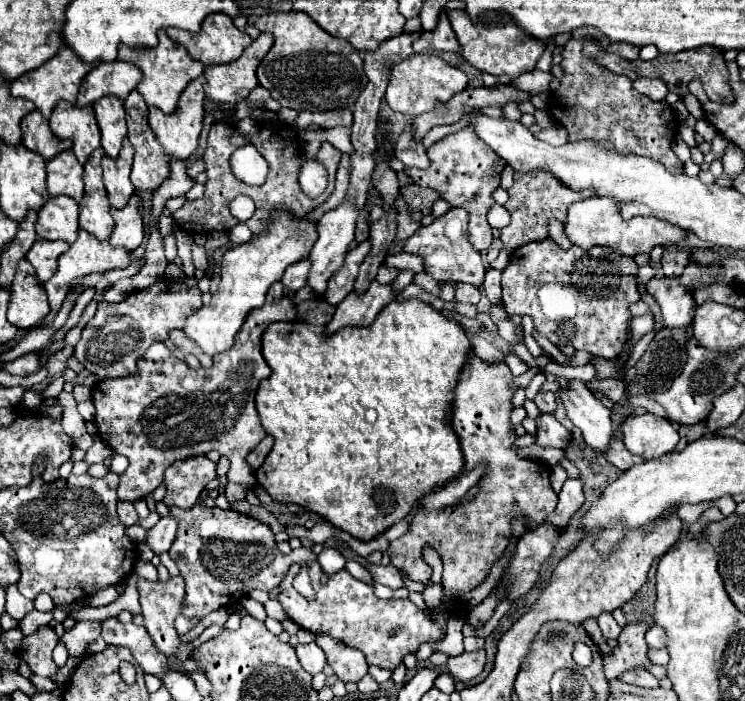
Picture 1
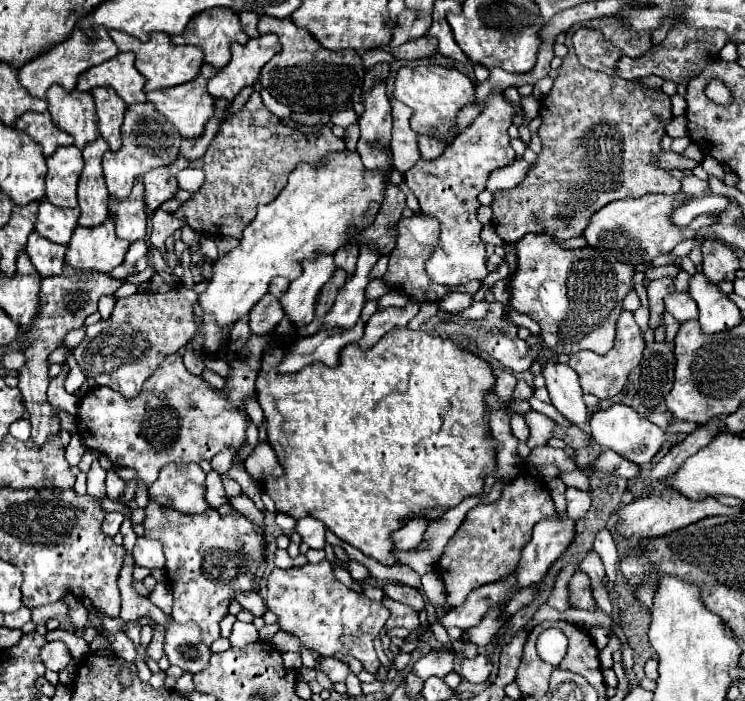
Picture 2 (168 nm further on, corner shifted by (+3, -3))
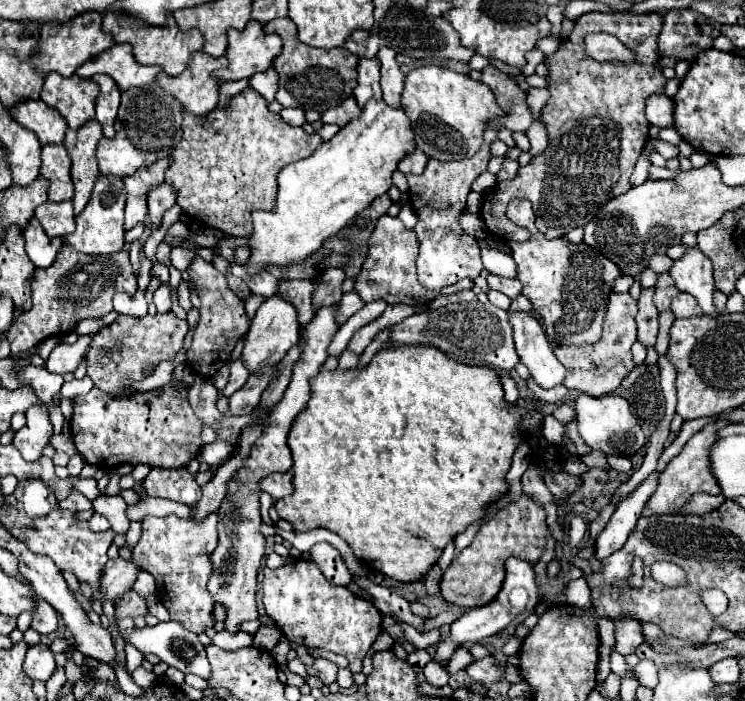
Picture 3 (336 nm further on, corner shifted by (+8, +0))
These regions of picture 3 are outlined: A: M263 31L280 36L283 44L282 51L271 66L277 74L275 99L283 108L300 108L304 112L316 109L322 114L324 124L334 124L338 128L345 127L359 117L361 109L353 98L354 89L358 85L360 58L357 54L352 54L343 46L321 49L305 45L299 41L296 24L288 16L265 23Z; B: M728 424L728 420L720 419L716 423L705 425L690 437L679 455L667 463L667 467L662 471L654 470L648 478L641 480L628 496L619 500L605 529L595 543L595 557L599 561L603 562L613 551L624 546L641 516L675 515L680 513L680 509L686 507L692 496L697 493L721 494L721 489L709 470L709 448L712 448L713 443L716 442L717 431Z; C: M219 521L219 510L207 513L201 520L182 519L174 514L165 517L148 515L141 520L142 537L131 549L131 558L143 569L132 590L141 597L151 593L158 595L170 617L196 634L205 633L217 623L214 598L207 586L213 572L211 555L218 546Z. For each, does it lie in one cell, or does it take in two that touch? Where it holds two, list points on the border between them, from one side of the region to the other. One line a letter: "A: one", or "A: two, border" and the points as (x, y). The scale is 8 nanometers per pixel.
A: two, border (352, 97), (349, 96), (336, 106), (328, 108), (322, 114)
B: two, border (661, 471), (657, 486), (644, 504), (643, 515)
C: two, border (143, 570), (147, 570), (154, 579), (156, 585), (155, 592)

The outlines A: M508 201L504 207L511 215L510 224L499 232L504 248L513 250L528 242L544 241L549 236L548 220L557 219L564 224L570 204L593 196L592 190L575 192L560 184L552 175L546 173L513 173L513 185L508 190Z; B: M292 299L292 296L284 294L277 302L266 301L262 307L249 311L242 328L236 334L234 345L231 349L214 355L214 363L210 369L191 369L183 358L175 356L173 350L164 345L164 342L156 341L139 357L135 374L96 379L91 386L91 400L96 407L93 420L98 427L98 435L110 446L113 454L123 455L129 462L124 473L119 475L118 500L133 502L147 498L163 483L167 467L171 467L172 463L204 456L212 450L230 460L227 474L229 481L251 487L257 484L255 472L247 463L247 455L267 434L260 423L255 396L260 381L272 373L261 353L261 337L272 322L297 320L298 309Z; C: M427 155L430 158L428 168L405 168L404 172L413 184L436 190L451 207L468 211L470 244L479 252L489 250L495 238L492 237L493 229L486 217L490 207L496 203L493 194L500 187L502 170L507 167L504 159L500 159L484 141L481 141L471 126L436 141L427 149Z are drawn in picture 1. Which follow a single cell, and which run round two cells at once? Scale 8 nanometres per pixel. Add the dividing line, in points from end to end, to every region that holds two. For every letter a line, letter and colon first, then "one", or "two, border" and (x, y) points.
A: one
B: one
C: one

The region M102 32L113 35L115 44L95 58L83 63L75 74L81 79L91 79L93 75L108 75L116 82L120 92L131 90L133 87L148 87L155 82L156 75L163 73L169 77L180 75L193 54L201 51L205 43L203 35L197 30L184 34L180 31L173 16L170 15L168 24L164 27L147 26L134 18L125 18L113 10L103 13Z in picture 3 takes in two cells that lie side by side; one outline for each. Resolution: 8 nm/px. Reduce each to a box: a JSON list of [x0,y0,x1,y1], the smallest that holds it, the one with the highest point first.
[[102,10,205,77],[75,43,162,92]]

